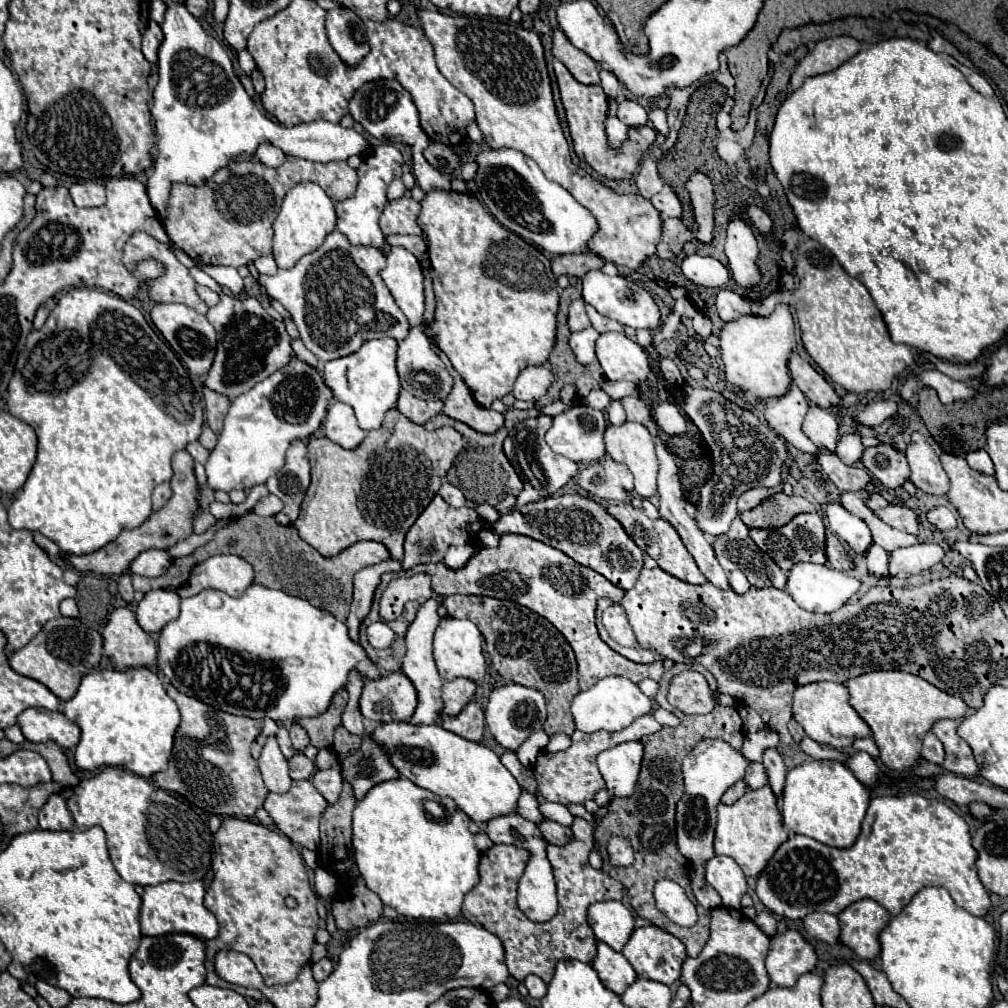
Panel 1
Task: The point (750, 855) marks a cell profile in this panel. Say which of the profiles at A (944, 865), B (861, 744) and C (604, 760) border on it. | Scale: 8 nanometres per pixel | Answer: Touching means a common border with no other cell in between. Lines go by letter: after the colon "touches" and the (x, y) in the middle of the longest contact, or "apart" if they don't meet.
A: touches (772, 856)
B: apart
C: apart

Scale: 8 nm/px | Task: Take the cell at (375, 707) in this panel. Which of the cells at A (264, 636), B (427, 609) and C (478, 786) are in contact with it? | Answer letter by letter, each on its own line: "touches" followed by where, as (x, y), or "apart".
A: touches (374, 679)
B: touches (414, 689)
C: touches (390, 722)

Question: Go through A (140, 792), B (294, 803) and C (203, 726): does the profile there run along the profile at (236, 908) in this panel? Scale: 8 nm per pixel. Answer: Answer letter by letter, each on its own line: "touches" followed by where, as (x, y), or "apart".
A: touches (211, 852)
B: touches (289, 838)
C: touches (238, 817)

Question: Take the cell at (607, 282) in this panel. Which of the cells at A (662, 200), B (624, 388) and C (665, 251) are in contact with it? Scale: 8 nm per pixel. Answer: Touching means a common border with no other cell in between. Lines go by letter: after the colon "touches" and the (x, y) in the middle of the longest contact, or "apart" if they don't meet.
A: apart
B: apart
C: apart

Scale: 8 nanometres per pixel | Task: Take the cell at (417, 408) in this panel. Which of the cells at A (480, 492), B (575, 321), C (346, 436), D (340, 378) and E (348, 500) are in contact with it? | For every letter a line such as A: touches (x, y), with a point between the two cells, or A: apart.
A: touches (431, 417)
B: apart
C: apart
D: touches (397, 398)
E: touches (407, 417)

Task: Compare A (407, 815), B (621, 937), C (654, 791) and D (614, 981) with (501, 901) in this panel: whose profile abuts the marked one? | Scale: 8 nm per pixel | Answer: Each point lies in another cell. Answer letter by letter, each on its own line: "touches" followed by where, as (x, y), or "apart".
A: touches (473, 887)
B: touches (587, 915)
C: touches (614, 879)
D: touches (596, 952)

